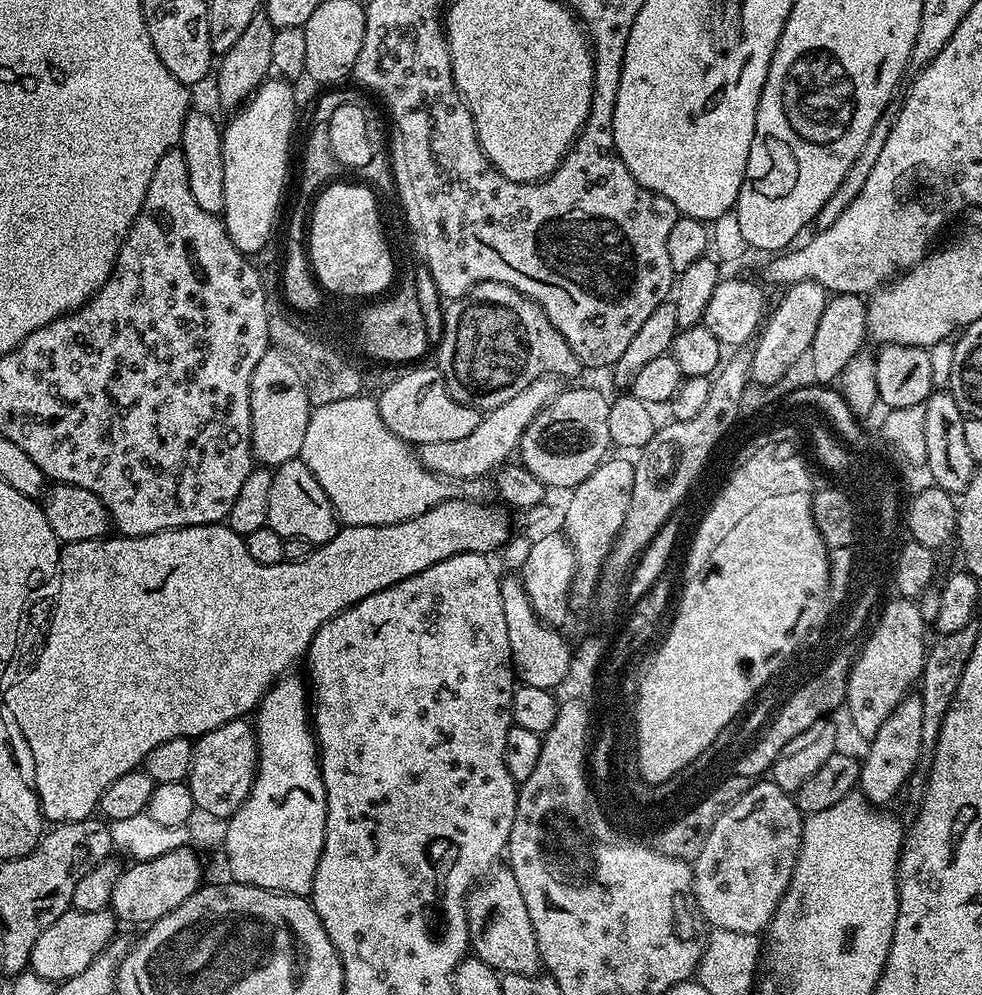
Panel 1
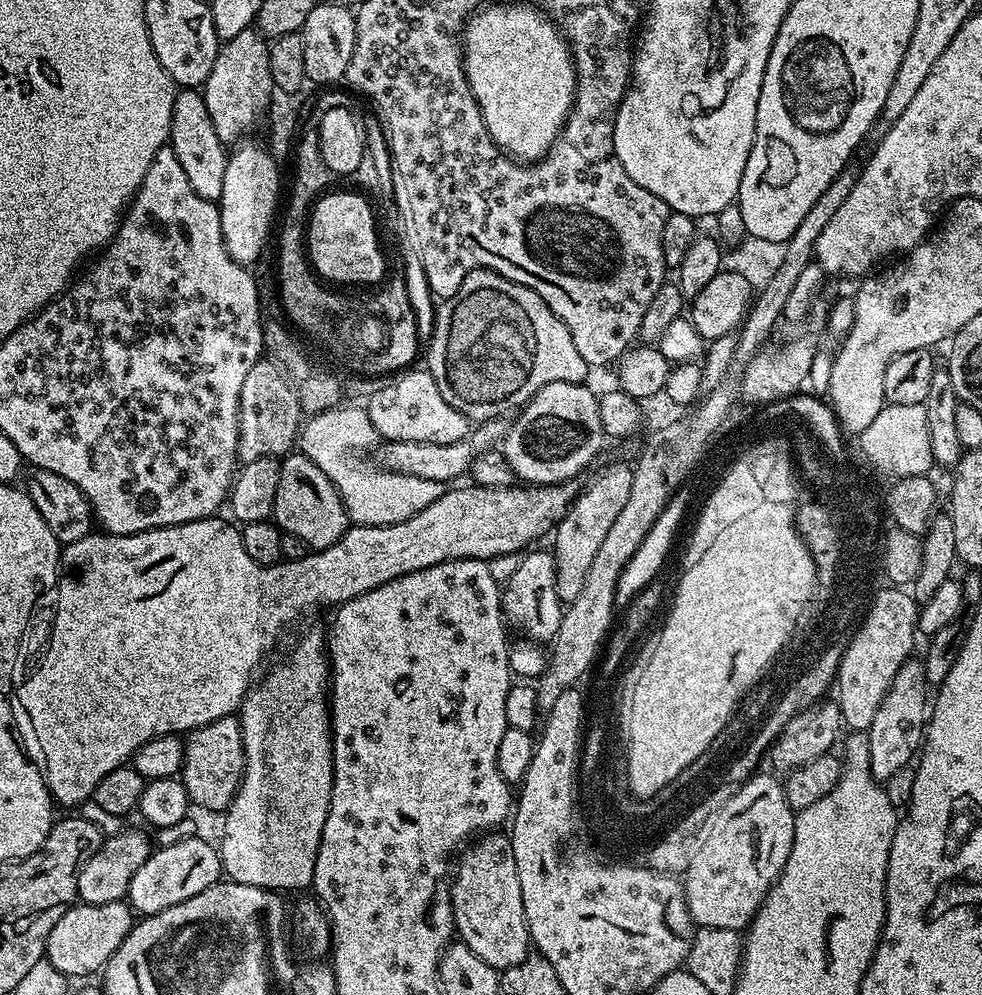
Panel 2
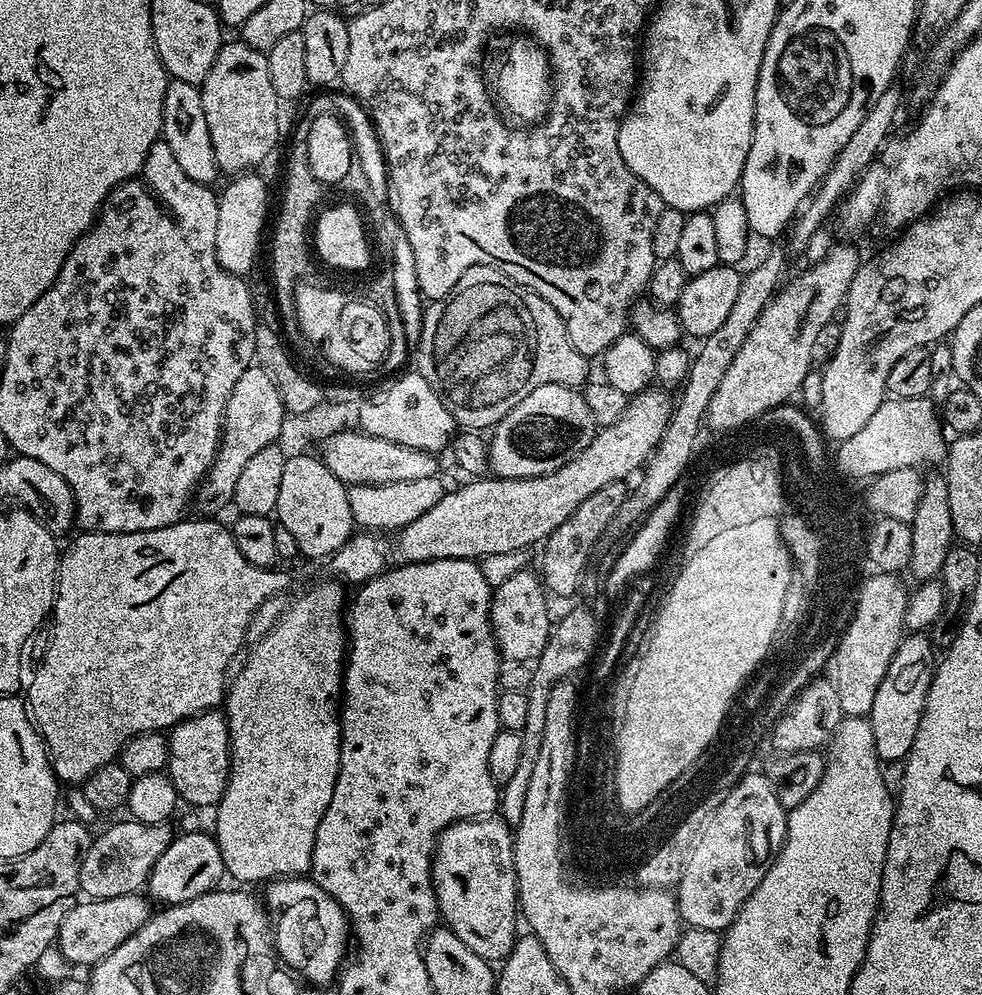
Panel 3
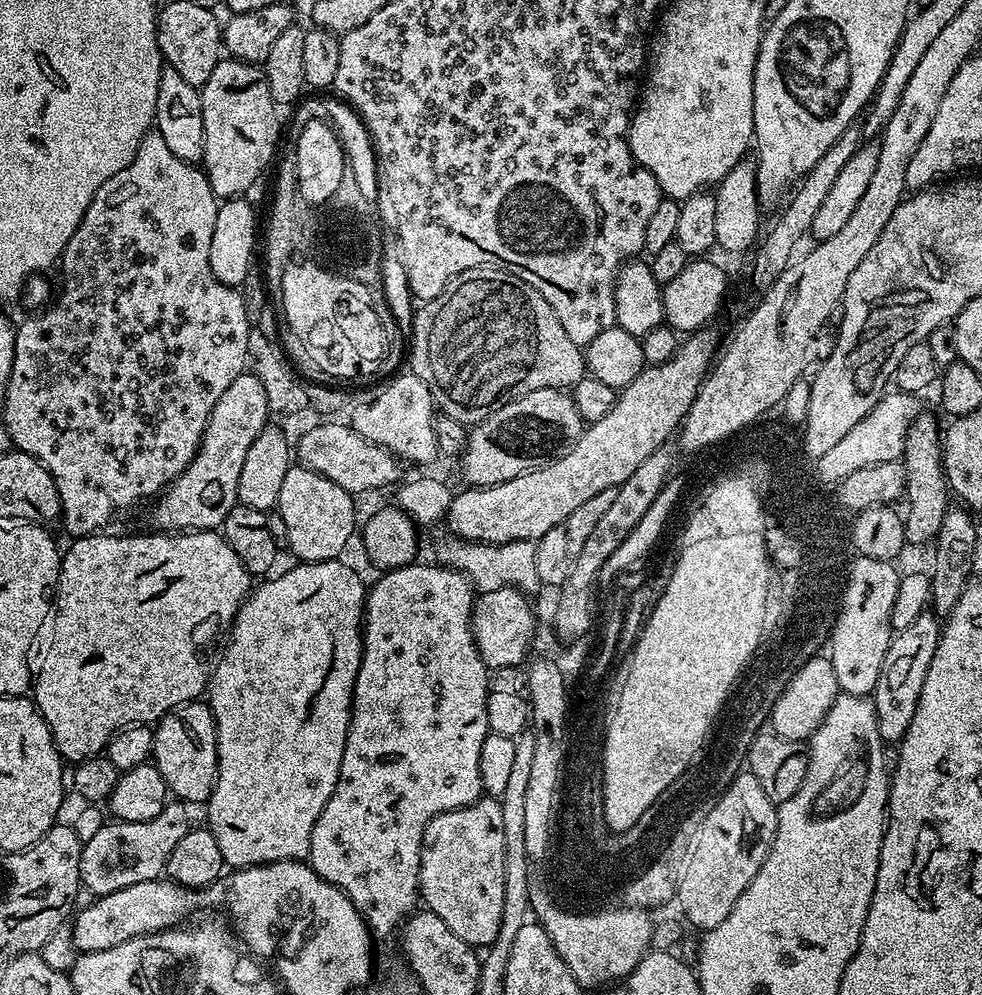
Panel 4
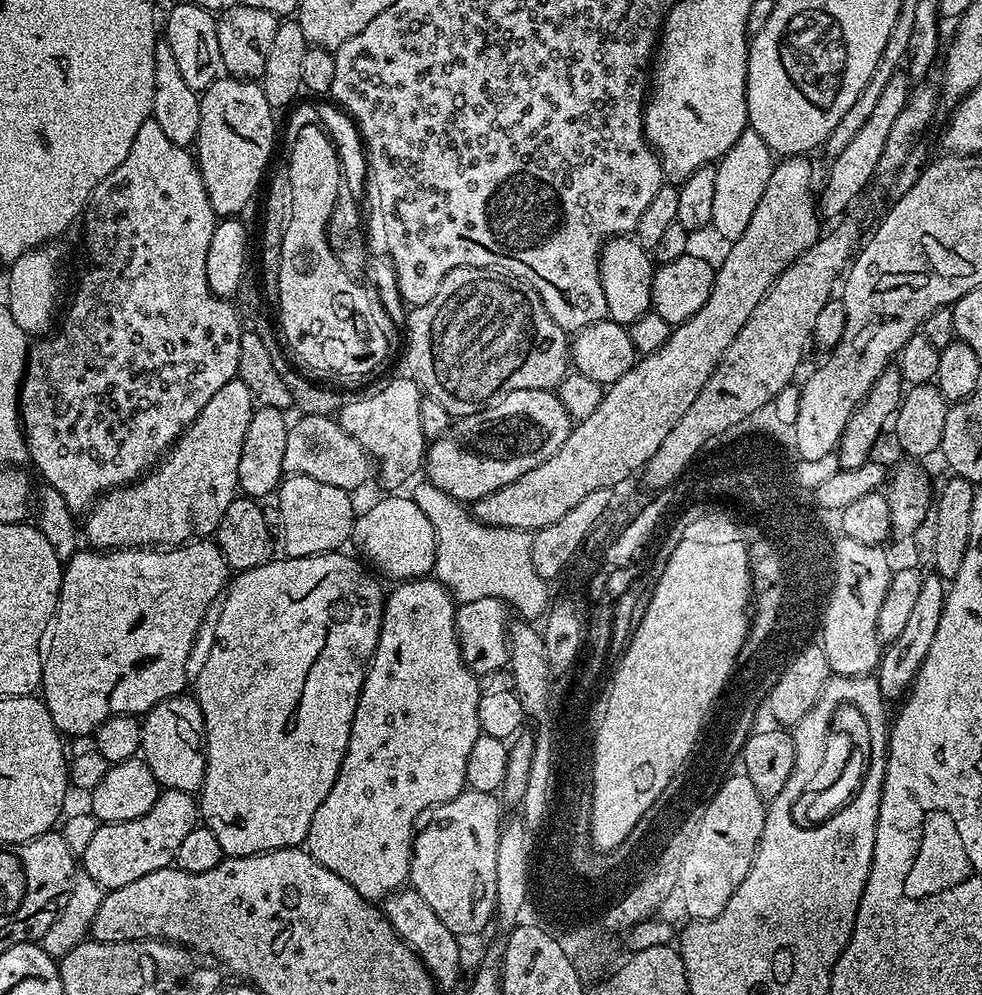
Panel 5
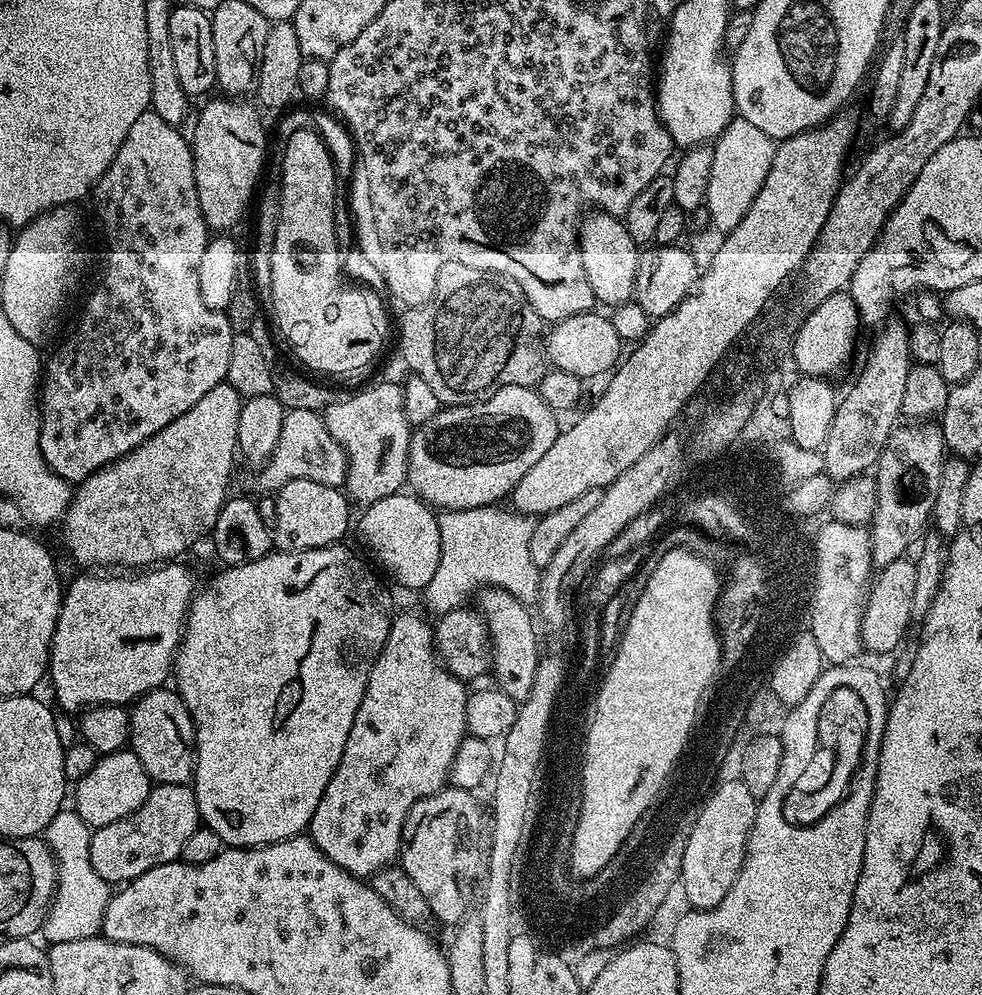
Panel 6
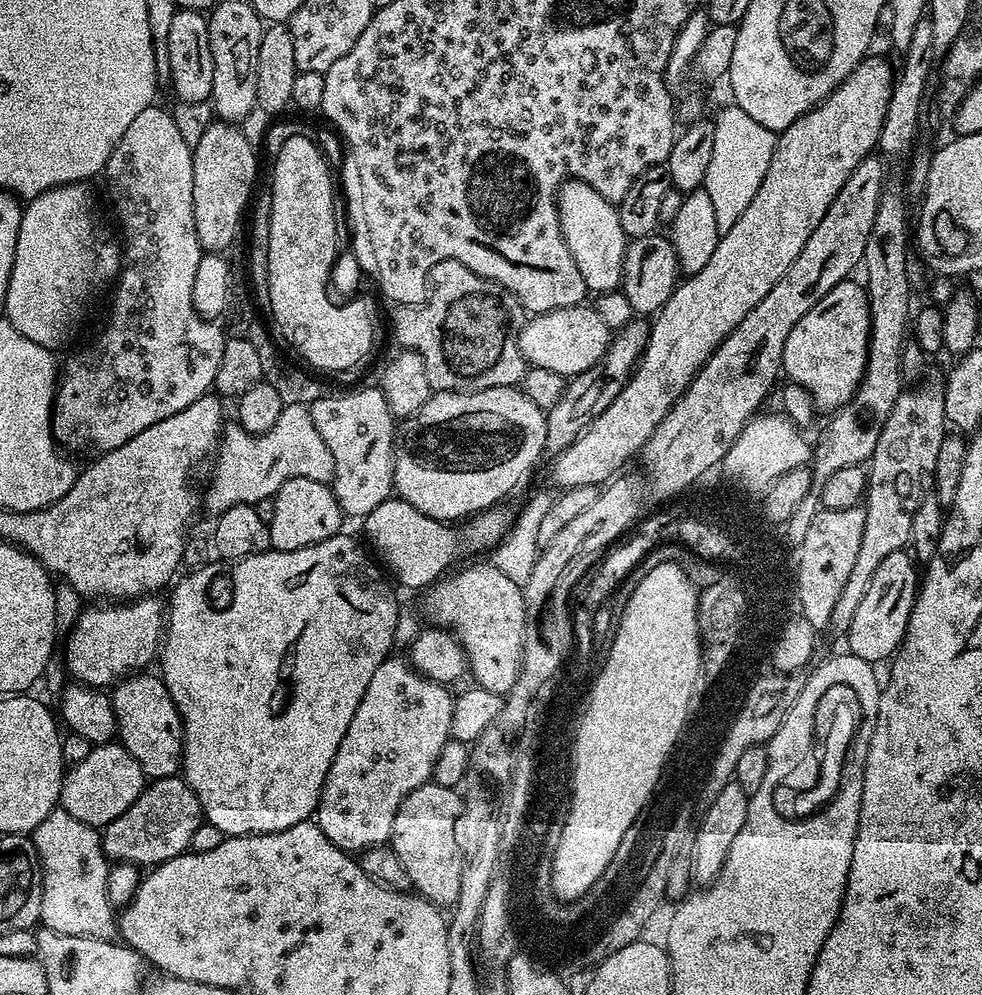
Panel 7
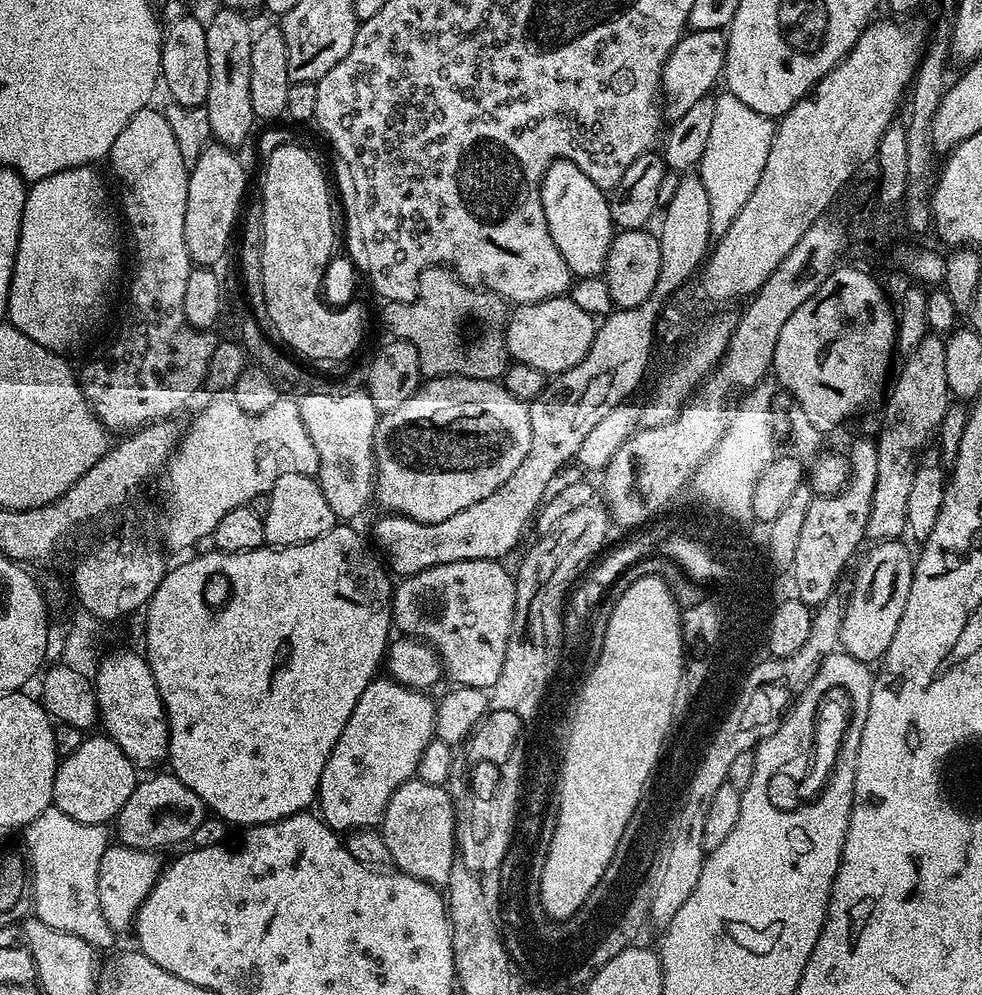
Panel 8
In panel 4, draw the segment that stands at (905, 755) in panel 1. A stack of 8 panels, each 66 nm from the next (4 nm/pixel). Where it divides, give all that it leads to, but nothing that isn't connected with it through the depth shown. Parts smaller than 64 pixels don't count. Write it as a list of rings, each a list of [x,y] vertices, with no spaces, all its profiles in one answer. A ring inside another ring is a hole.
[[[926,610],[918,614],[918,618],[914,618],[914,622],[906,626],[906,630],[893,635],[890,646],[886,650],[886,658],[880,667],[876,689],[870,693],[872,705],[876,707],[878,734],[885,745],[899,745],[910,726],[910,718],[922,694],[922,682],[926,682],[926,670],[930,670],[934,650],[938,650],[941,627],[942,620],[932,610]]]

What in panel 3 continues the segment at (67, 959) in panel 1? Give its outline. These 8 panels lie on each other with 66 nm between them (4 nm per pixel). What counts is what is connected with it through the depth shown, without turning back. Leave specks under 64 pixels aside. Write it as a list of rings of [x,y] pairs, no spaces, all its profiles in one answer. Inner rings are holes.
[[[135,892],[122,894],[118,898],[85,899],[77,902],[66,914],[66,918],[62,918],[55,947],[68,959],[69,965],[96,964],[114,950],[118,950],[118,946],[122,946],[126,938],[133,936],[148,921],[150,909],[147,903],[149,904],[149,901],[143,895]]]

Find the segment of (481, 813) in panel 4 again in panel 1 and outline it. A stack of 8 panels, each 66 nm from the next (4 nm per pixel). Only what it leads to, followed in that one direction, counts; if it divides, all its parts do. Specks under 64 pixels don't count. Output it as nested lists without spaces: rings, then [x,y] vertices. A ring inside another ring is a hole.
[[[500,866],[491,873],[492,884],[481,883],[472,889],[466,901],[468,915],[468,939],[474,955],[486,962],[497,973],[513,972],[535,976],[541,971],[540,951],[526,910],[526,901],[511,868]]]

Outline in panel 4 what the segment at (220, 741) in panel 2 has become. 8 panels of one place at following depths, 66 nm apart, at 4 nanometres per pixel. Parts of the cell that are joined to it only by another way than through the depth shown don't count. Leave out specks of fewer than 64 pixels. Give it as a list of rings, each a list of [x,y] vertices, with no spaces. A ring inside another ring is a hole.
[[[207,703],[182,704],[156,721],[151,763],[166,782],[169,793],[185,805],[207,805],[218,778],[218,734],[214,714]]]

